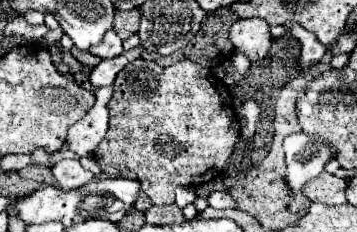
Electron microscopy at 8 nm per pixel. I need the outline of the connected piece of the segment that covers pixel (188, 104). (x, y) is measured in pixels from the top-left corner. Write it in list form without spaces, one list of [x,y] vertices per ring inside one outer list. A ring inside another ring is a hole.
[[[143,58],[127,64],[127,66],[117,74],[117,78],[115,78],[115,82],[113,82],[113,96],[111,96],[111,100],[109,100],[111,120],[109,120],[109,130],[107,130],[105,138],[101,140],[101,144],[99,144],[97,150],[95,150],[95,162],[97,162],[97,166],[101,168],[101,172],[113,174],[113,176],[121,176],[121,174],[125,174],[125,172],[135,174],[135,176],[143,182],[143,192],[153,200],[153,204],[157,204],[157,206],[173,204],[173,190],[175,190],[175,186],[179,186],[179,184],[199,186],[199,184],[205,184],[205,182],[213,180],[215,176],[221,174],[221,170],[223,170],[223,166],[225,166],[225,160],[231,156],[233,146],[235,146],[235,142],[237,142],[237,138],[239,138],[239,120],[235,118],[235,112],[233,112],[231,106],[229,106],[229,96],[231,96],[231,94],[229,94],[227,86],[223,86],[209,70],[201,68],[197,62],[191,62],[191,60],[179,60],[179,62],[175,62],[175,64],[167,66],[167,68],[159,66],[157,62],[143,60]]]

